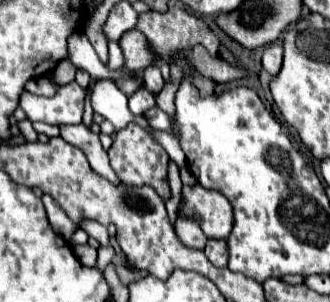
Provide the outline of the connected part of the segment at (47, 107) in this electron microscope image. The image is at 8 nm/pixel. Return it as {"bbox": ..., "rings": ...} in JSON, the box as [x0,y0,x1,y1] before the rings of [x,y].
{"bbox":[19,81,85,125],"rings":[[[73,81],[59,87],[51,99],[23,91],[19,107],[27,113],[29,121],[43,121],[49,125],[77,125],[83,117],[85,89]]]}

